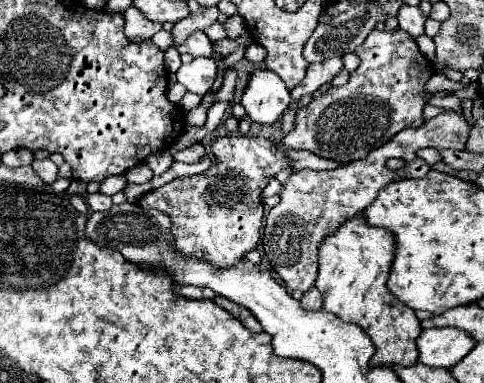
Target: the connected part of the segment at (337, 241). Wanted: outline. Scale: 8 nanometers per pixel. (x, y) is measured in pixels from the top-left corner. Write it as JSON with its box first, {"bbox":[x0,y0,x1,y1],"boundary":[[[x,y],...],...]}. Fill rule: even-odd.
{"bbox":[316,212,422,366],"boundary":[[[362,212],[350,216],[318,246],[320,270],[316,288],[324,296],[324,310],[336,314],[346,322],[358,324],[374,342],[376,354],[372,366],[378,364],[416,364],[416,336],[422,332],[420,320],[414,310],[400,302],[388,288],[390,268],[394,262],[394,236],[386,228],[370,226]]]}

